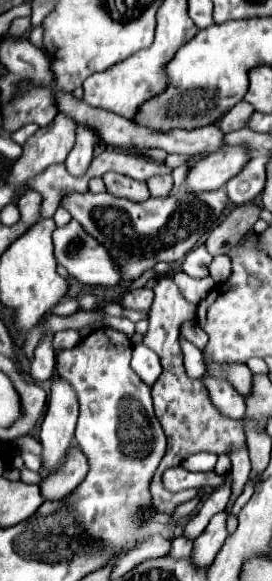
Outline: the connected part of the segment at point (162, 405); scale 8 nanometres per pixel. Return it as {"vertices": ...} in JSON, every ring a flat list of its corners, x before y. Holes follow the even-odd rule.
{"vertices":[[161,276,157,278,157,284,153,288,155,292,155,302,149,310,149,332,143,338,143,344,151,348,153,352,159,354,163,372,159,380,153,386,153,406,155,414,165,430,167,436,167,454,161,460,153,482,151,482,151,494,153,494,153,504,159,512,173,512,175,506,195,498,196,489,182,492,169,492,163,488,161,476,167,468,179,466,187,454,197,454,197,452,213,452,213,454,225,454,233,448,245,446,245,432,243,432,243,420,231,420,223,416,209,400,209,394,203,386,203,380,193,380,185,374,183,368,183,352,179,346,179,326,185,320,191,320,195,316,195,304,187,302,181,294,177,284,173,282,171,276],[185,310,185,312,183,312]]}

